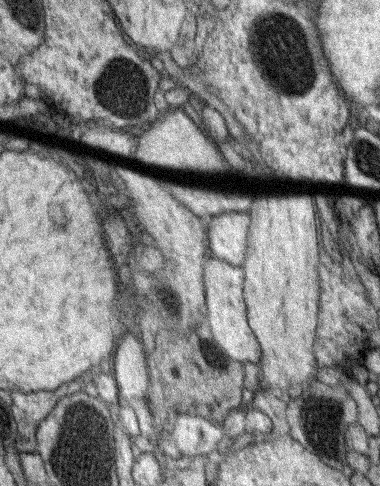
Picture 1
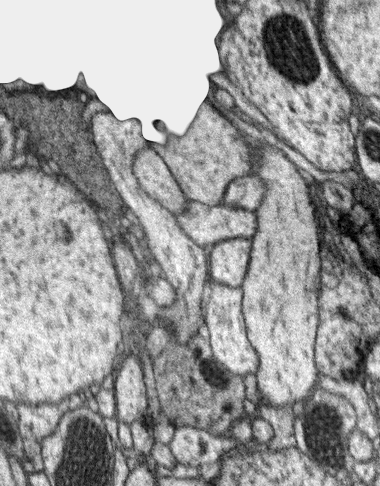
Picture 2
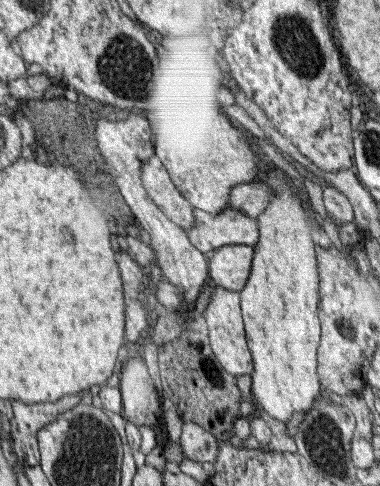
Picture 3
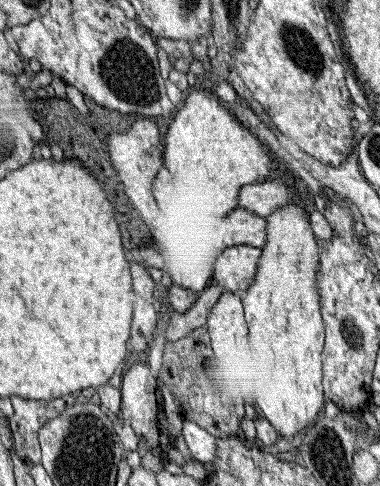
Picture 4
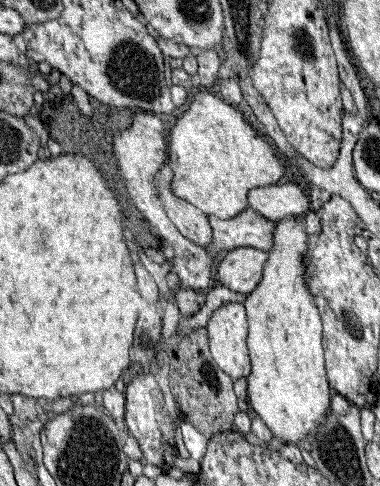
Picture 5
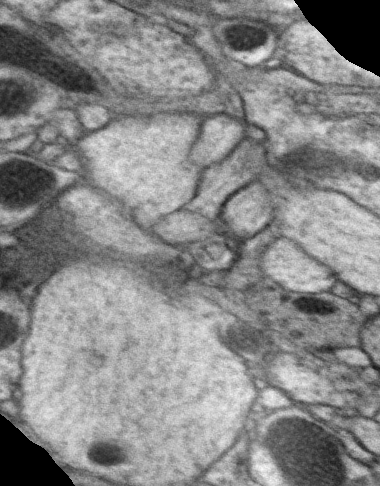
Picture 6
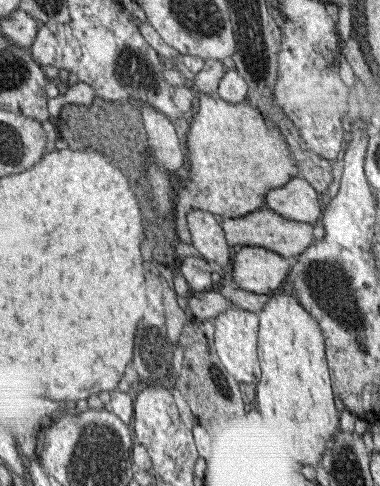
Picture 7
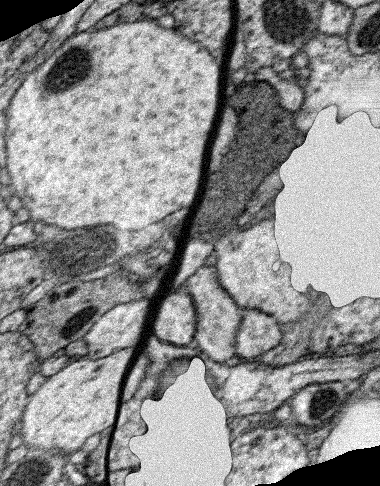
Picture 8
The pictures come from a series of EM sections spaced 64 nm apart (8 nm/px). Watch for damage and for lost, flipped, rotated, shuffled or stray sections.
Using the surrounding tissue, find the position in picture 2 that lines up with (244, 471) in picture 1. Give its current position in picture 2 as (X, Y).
(247, 478)

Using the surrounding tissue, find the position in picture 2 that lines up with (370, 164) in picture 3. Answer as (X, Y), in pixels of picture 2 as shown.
(375, 162)

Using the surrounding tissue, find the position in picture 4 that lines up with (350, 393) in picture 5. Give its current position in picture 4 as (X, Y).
(347, 404)

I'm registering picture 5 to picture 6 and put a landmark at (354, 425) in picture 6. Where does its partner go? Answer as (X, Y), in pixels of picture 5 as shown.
(142, 485)

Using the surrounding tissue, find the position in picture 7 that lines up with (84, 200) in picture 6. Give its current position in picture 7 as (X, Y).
(159, 133)

